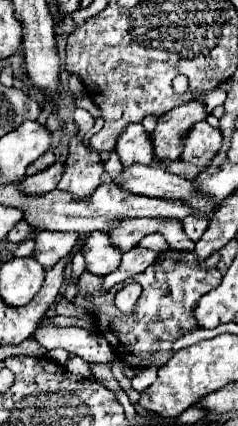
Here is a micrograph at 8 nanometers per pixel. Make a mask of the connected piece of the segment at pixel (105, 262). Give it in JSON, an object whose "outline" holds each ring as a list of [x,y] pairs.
{"outline":[[[93,232],[81,250],[85,256],[87,272],[97,276],[113,272],[121,262],[121,252],[115,246],[111,246],[111,240],[105,232]]]}

